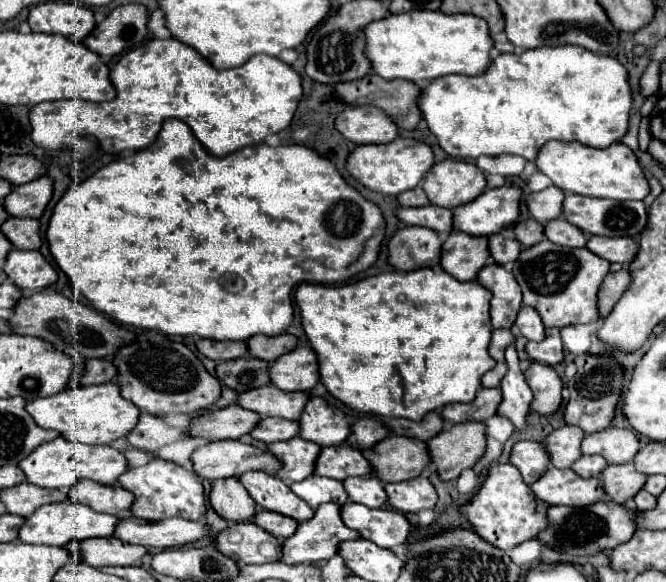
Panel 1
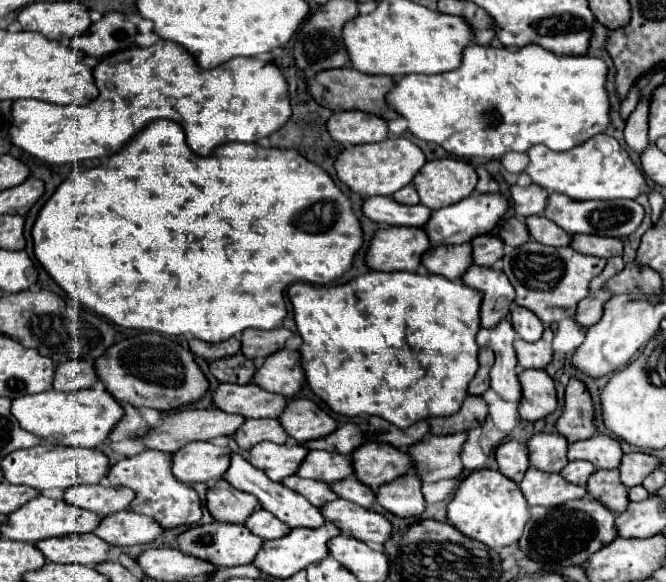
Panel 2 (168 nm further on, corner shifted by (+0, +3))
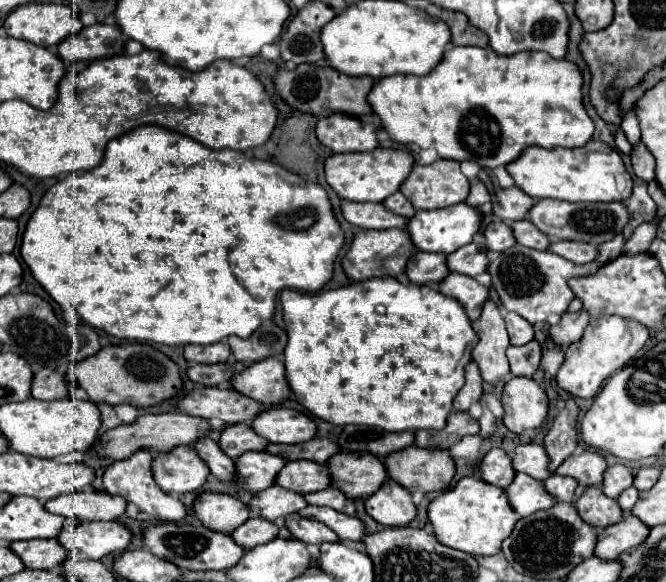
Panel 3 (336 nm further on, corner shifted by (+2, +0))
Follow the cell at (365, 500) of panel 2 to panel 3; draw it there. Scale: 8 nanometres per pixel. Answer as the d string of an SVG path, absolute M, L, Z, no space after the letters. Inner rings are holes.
M324 489L324 491L316 491L316 493L308 493L304 495L304 499L310 503L310 505L324 505L324 507L332 507L340 513L346 513L346 515L354 515L354 501L346 499L338 489Z

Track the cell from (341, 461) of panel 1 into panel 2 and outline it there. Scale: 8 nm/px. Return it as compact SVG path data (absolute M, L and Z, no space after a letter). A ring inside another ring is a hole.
M310 450L310 454L304 458L304 462L296 474L302 478L318 478L324 482L338 482L338 480L354 476L352 466L354 464L350 462L350 456L330 454L324 450Z

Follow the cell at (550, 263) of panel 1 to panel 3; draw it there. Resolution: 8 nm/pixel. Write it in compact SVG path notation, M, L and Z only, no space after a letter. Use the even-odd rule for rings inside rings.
M514 245L512 249L506 249L488 265L488 273L492 275L492 287L496 289L502 307L506 311L514 311L522 315L532 325L544 323L550 313L562 315L568 309L570 301L574 299L574 293L568 287L568 279L580 275L592 275L598 269L600 269L598 263L576 265L560 255L528 249L522 245Z

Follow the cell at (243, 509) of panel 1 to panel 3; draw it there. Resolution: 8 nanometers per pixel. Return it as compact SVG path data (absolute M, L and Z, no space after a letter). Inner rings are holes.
M200 493L192 505L192 513L206 529L226 535L250 517L248 505L222 493Z

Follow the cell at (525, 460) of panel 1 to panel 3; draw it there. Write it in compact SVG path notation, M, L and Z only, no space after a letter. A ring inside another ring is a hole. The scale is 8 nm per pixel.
M490 449L484 455L484 459L476 465L474 473L482 481L486 481L490 485L496 485L500 489L506 489L512 483L514 475L516 475L510 457L502 449Z

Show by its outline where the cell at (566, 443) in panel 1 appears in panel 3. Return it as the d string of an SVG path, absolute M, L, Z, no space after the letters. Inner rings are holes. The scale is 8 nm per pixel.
M518 445L512 455L512 467L514 471L526 473L538 481L544 481L550 477L548 473L548 455L542 445Z

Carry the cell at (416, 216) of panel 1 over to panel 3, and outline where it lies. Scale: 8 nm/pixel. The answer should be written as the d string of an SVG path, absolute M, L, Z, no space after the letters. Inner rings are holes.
M342 201L340 205L342 217L356 225L356 227L364 227L364 229L388 229L388 227L404 227L406 219L398 217L394 213L390 213L388 209L384 209L382 203L350 203L350 201Z

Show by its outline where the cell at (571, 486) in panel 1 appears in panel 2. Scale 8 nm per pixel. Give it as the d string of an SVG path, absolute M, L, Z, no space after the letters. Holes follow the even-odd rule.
M528 468L520 488L530 506L560 506L568 500L584 498L588 492L586 486L574 486L560 474L548 474L536 468Z

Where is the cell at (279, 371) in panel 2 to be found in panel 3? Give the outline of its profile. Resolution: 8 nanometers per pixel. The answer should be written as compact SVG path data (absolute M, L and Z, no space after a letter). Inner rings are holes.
M268 357L256 365L246 367L230 383L238 393L244 393L262 405L278 405L290 393L284 373L284 363Z

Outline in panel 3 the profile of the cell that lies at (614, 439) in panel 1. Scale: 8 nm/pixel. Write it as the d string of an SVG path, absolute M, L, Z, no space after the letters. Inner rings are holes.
M586 449L580 455L570 455L558 469L558 475L564 477L572 477L576 479L580 485L586 487L600 487L602 485L602 475L606 469L606 461L598 451Z

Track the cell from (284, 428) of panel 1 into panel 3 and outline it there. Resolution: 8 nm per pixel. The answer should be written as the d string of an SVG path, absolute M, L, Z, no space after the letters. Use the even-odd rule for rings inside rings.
M238 423L222 431L218 445L230 459L238 459L246 451L262 451L268 441L262 441L246 423Z

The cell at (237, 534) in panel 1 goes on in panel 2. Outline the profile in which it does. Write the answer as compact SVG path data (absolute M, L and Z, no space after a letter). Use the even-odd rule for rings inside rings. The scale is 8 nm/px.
M212 522L212 524L204 524L204 526L194 526L190 530L186 530L184 534L178 536L180 542L180 550L208 560L216 566L242 566L242 564L250 564L254 562L258 550L262 548L262 538L250 534L250 530L244 528L244 524L224 524L224 522Z

